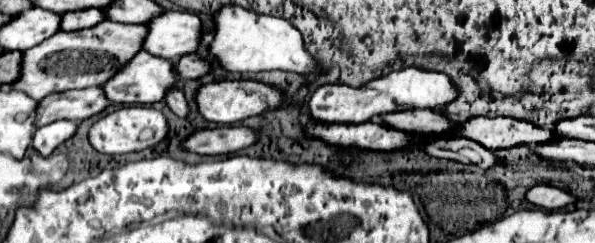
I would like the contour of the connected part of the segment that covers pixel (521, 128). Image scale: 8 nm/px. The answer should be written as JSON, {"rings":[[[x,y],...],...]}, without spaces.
{"rings":[[[474,117],[466,123],[458,123],[454,137],[474,139],[488,149],[508,149],[522,143],[538,145],[558,139],[552,129],[542,129],[538,125],[516,121],[512,117]]]}

